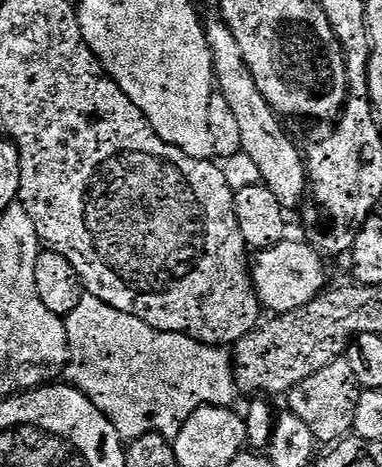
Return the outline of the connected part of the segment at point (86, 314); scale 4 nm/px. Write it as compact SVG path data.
M88 294L82 295L77 308L66 315L64 326L69 353L66 377L69 376L70 383L106 415L117 434L131 442L152 433L160 437L174 437L181 424L171 416L171 334L142 327L139 319L122 314Z

